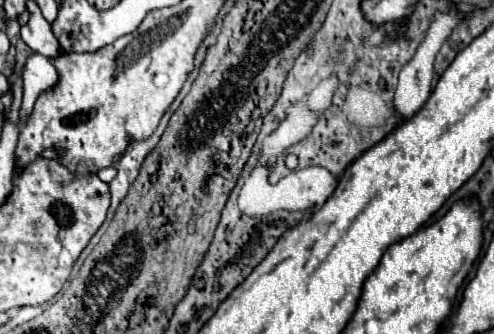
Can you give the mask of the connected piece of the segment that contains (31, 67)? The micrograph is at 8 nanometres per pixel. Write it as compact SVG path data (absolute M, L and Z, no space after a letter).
M31 54L23 68L23 84L25 84L23 106L21 106L23 124L27 124L27 120L33 112L33 104L35 104L37 96L41 92L45 92L47 88L55 86L55 82L57 82L57 70L53 68L53 64L41 54Z

